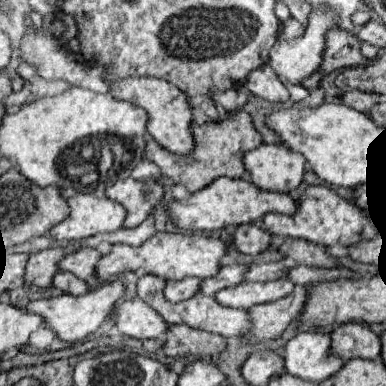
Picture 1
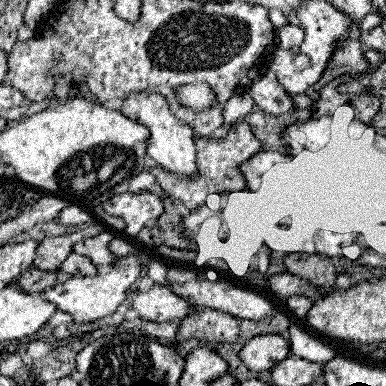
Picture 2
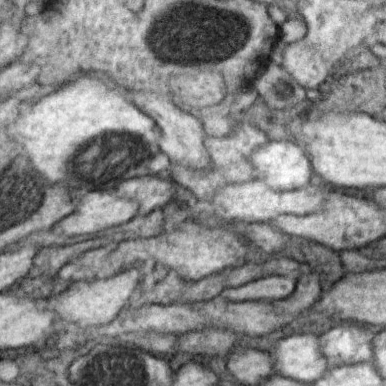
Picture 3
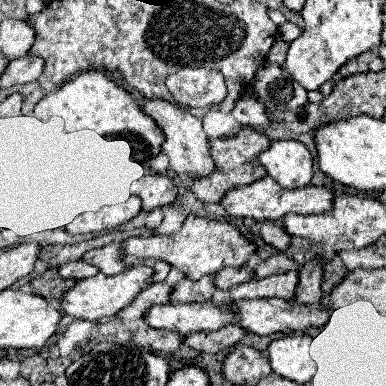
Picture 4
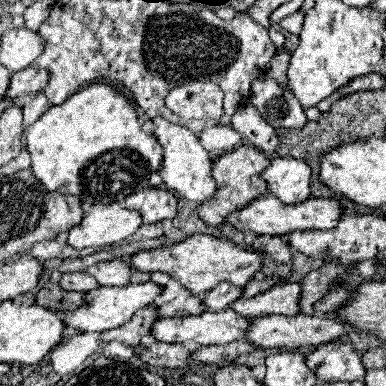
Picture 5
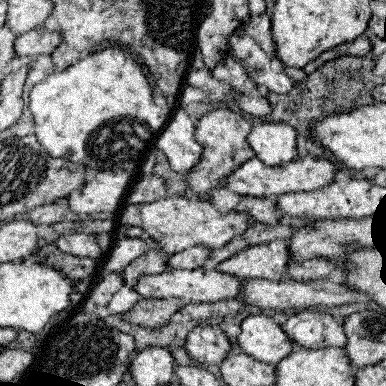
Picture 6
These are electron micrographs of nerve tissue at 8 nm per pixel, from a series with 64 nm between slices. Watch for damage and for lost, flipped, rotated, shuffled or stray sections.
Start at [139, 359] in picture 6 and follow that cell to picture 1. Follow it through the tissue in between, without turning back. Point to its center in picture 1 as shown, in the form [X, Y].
[201, 379]

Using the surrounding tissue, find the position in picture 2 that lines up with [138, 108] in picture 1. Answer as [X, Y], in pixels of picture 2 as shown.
[133, 119]

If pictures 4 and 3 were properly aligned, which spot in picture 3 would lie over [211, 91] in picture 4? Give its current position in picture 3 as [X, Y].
[211, 91]

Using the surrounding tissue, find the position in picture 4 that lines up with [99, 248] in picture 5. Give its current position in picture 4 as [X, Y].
[102, 232]

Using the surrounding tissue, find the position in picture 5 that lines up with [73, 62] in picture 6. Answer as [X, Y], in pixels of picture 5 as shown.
[71, 94]

